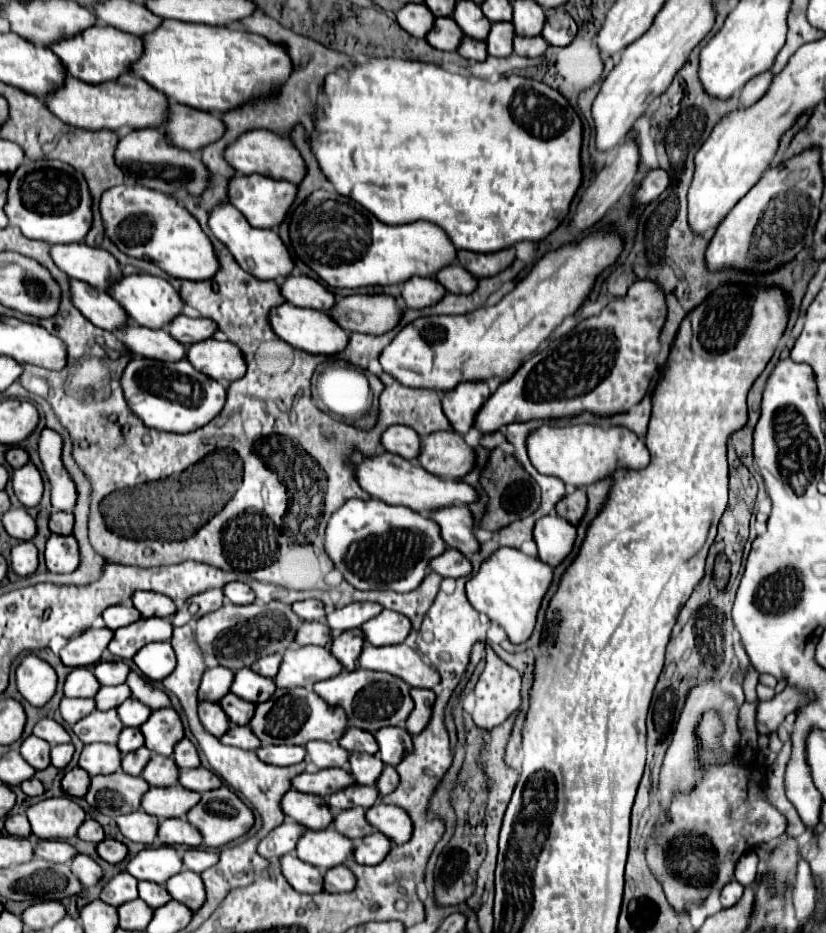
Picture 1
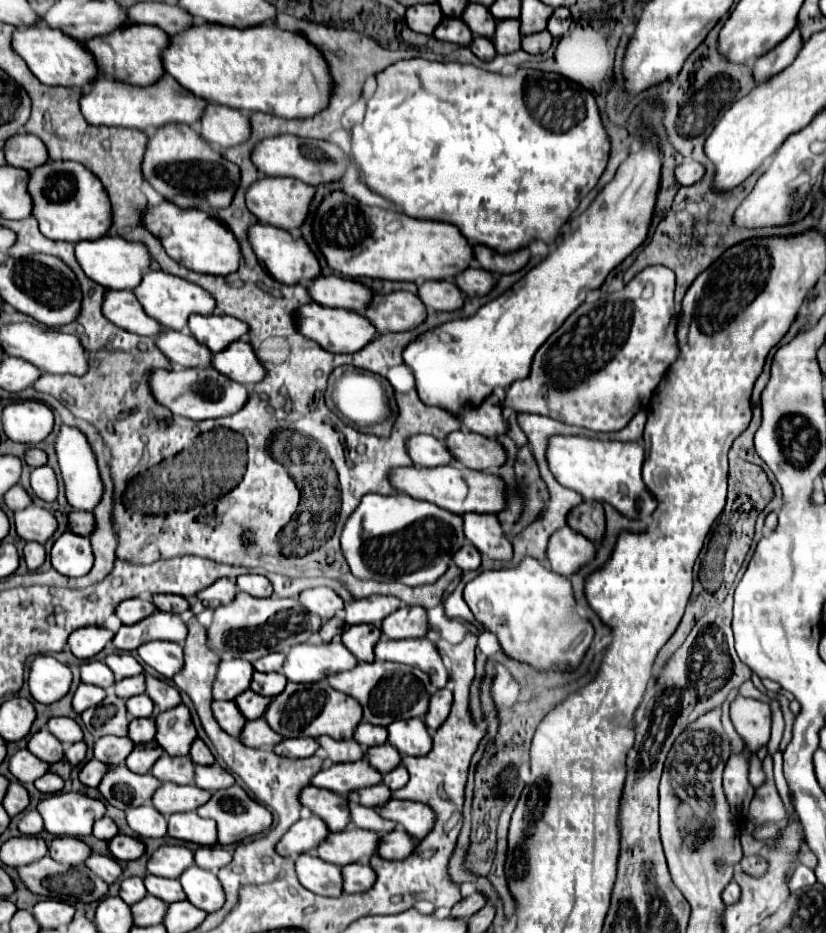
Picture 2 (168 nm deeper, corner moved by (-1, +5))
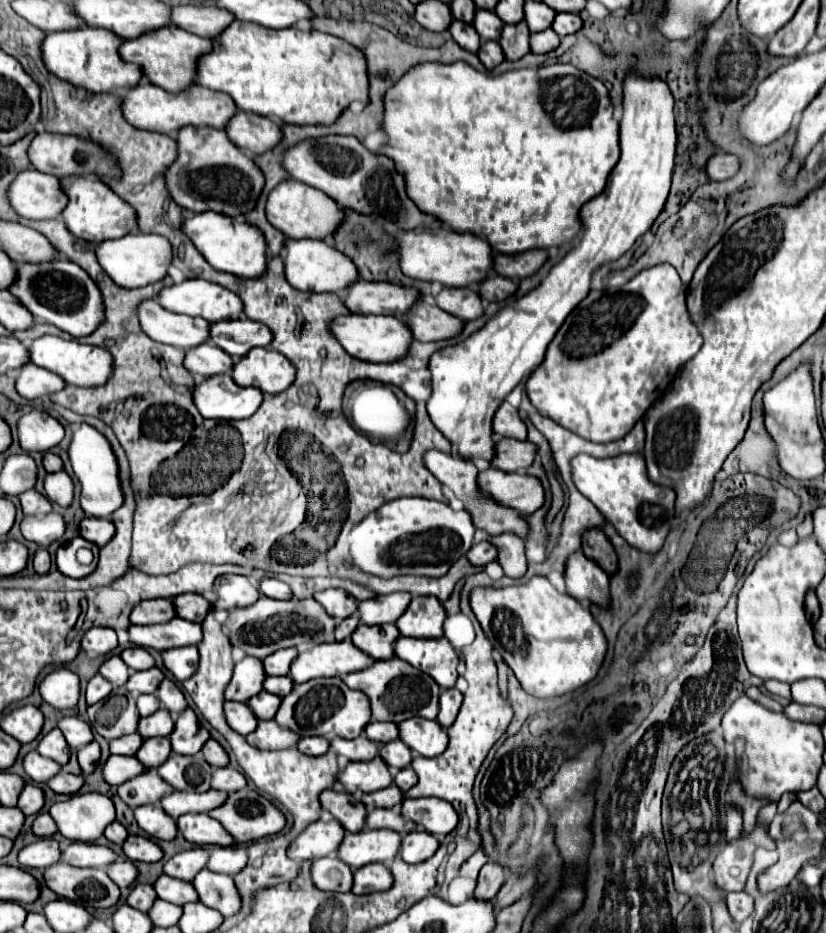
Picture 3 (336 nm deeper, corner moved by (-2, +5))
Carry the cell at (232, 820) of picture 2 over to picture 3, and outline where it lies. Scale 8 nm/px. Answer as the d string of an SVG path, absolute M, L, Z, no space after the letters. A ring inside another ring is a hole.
M240 789L240 791L234 791L228 795L228 801L218 807L218 809L212 809L208 813L210 817L214 817L216 821L222 823L222 827L238 841L238 843L248 843L248 841L254 841L254 839L262 839L262 837L268 837L268 835L276 835L284 829L286 825L286 817L284 813L266 797L262 797L260 793L252 791L252 789Z

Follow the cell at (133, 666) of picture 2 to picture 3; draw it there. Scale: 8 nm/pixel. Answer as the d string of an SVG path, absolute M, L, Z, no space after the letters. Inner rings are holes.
M144 647L124 649L120 657L122 657L124 663L128 663L128 667L134 669L134 671L144 671L144 669L154 667L154 657L152 657Z

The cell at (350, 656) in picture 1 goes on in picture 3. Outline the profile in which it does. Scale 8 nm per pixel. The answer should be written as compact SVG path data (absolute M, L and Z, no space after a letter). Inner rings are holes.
M358 625L358 629L352 633L354 645L364 651L366 655L374 659L390 659L394 657L394 643L400 637L396 625L384 625L384 627L368 627Z

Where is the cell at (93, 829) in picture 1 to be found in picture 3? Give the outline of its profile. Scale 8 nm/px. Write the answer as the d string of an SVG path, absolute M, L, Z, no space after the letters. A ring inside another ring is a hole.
M114 821L114 823L110 823L110 825L106 827L106 833L104 833L104 835L106 835L108 841L122 845L122 841L128 837L128 831L126 831L126 827L122 827L118 821Z

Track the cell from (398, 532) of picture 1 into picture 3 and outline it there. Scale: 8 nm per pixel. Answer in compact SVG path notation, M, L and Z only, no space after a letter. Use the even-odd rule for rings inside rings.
M402 497L388 501L360 521L350 533L350 549L354 563L362 571L384 579L394 575L440 577L458 557L468 553L474 543L474 533L476 529L468 511L454 511L448 503L434 499Z

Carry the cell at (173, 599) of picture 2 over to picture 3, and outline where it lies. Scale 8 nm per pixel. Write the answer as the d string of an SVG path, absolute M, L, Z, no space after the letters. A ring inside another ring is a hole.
M186 593L186 595L178 595L174 599L174 607L176 607L176 615L194 623L202 623L204 617L210 611L210 603L208 599L204 599L202 595L196 593Z

